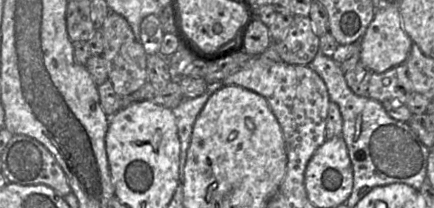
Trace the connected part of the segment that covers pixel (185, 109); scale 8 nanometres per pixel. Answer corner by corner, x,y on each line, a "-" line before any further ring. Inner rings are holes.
223,81
209,83
205,93
194,98
184,99
176,108
172,109
180,138
179,182
184,182
185,180
187,151
191,143
195,121
207,100
223,86
225,86

